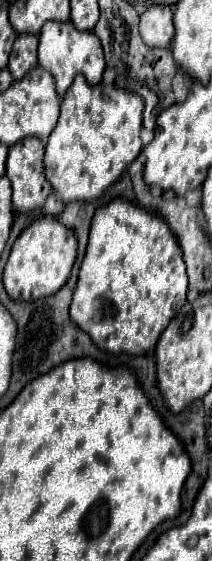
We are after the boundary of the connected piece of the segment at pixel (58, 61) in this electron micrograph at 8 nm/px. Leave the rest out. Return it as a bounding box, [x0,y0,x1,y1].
[38,21,104,97]

